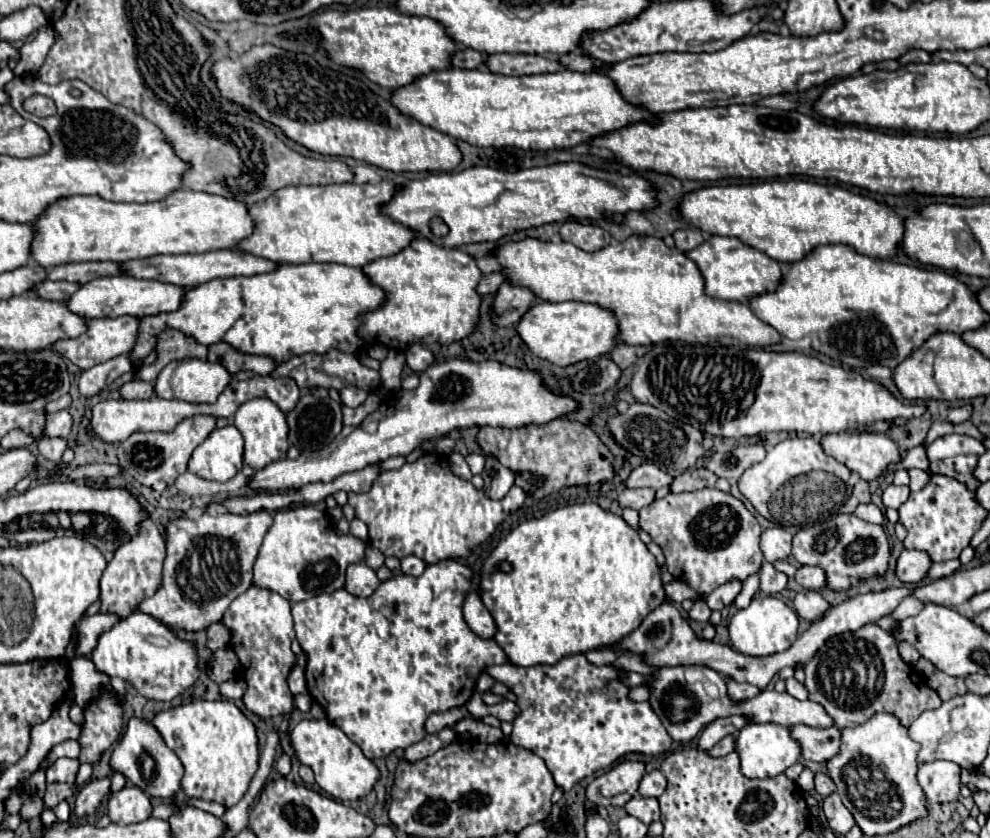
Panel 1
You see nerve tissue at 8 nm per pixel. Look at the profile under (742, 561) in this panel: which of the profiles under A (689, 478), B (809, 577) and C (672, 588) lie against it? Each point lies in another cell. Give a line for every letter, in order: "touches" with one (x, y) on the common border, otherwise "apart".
A: touches (691, 491)
B: apart
C: touches (687, 585)

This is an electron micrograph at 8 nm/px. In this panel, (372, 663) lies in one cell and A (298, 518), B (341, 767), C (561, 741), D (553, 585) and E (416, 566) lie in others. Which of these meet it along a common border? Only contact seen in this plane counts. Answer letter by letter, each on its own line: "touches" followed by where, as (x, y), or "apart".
A: touches (317, 595)
B: touches (349, 739)
C: touches (496, 664)
D: touches (501, 649)
E: touches (414, 575)

